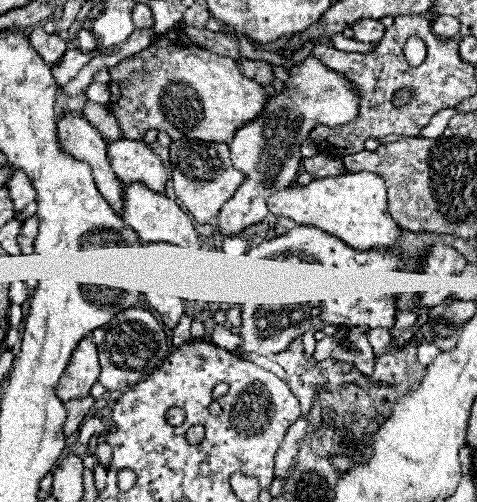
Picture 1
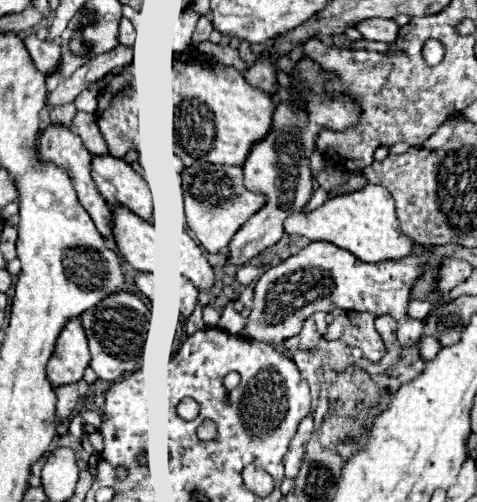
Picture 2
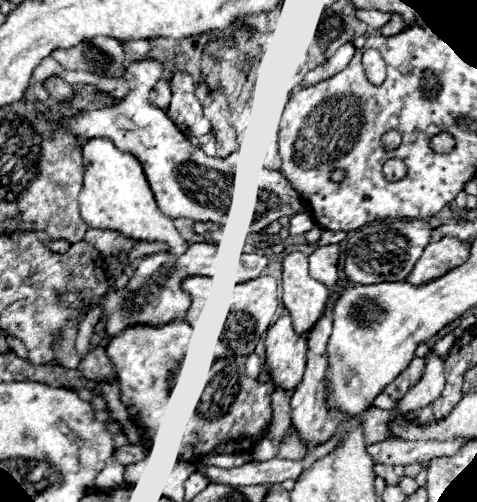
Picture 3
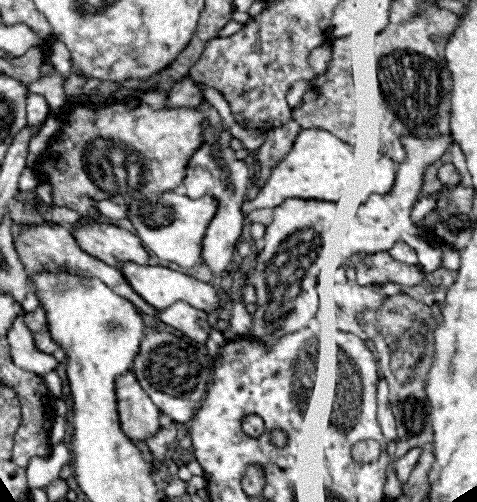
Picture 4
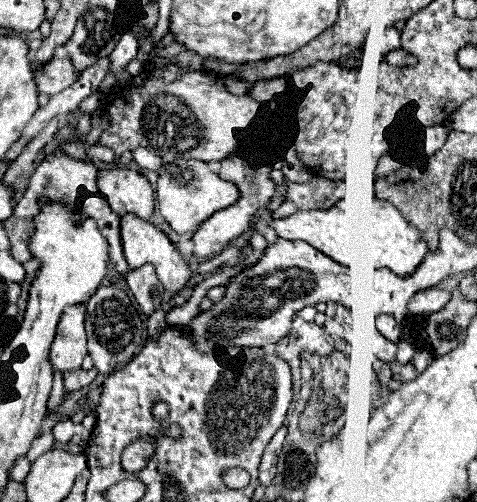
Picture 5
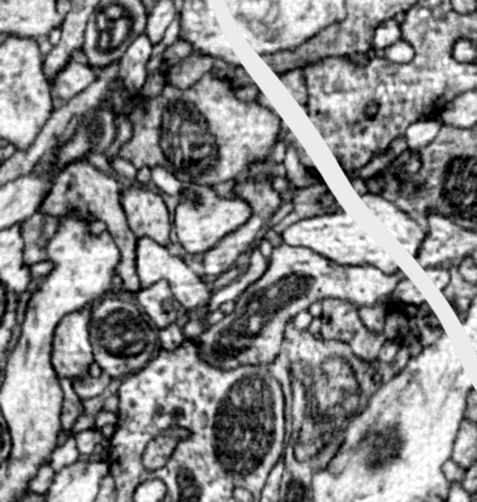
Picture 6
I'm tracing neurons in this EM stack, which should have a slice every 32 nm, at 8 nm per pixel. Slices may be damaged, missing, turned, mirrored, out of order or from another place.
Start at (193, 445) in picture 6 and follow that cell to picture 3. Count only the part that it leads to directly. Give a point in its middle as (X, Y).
(431, 75)

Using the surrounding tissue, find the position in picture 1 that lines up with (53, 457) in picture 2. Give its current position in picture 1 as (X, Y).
(61, 470)

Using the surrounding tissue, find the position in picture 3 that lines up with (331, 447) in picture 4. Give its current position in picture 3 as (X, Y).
(384, 107)

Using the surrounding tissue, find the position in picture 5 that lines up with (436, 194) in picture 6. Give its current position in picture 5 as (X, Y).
(447, 203)

